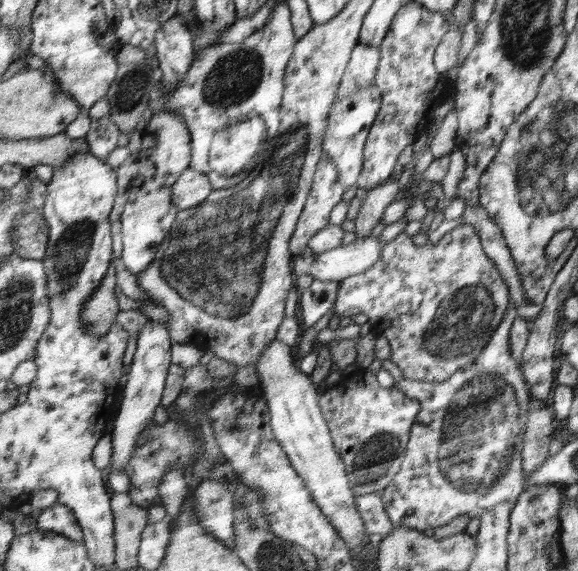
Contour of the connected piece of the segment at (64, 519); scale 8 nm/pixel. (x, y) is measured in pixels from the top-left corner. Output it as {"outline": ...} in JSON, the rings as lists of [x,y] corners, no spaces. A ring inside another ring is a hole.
{"outline":[[[58,502],[43,509],[40,517],[36,518],[36,528],[68,535],[69,538],[77,539],[77,542],[84,540],[84,531],[81,530],[76,515],[68,506]]]}

